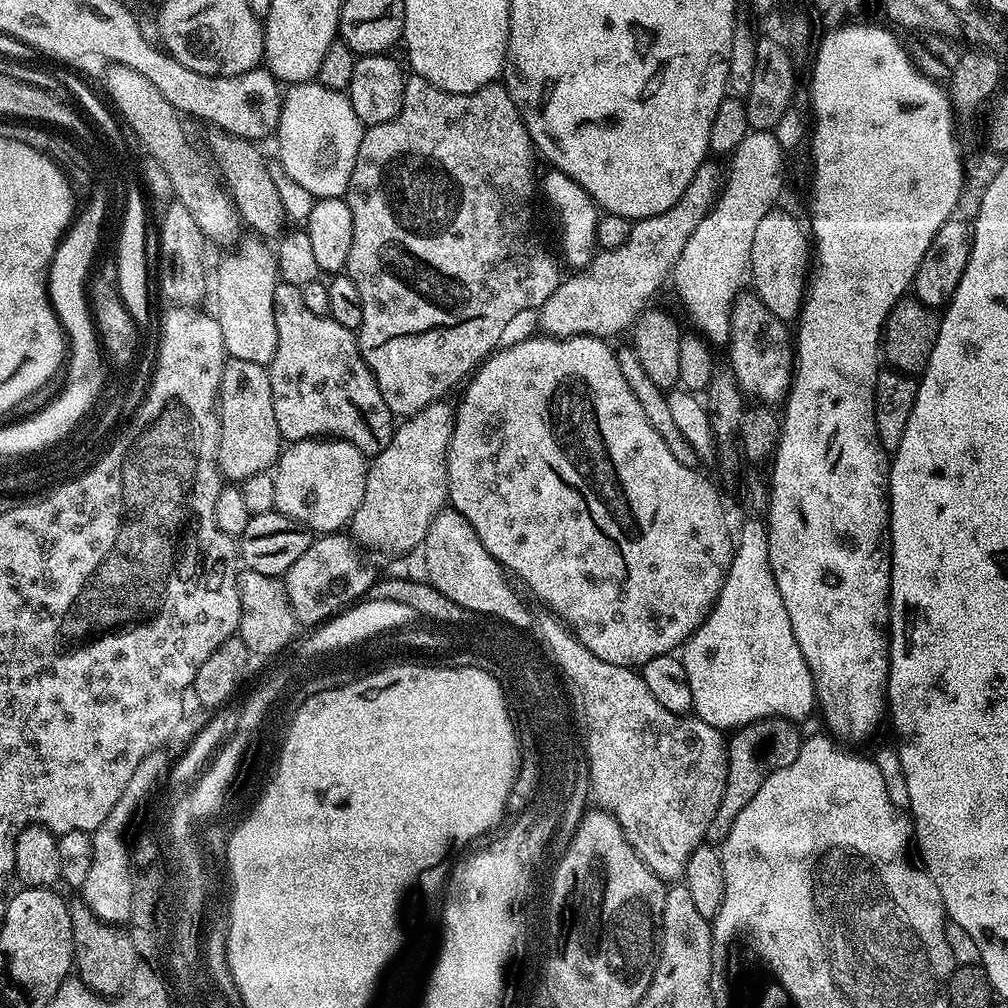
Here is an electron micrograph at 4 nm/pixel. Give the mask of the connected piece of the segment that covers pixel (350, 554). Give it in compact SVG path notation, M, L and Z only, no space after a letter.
M324 534L313 539L310 550L306 550L282 577L284 595L296 615L297 625L322 625L341 610L367 597L374 573L360 561L359 554L353 541L344 534Z

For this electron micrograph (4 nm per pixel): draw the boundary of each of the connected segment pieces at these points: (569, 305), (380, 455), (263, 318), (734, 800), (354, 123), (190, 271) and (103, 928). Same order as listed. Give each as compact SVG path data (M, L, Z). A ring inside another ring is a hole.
M706 162L702 166L698 166L694 178L690 178L690 186L686 186L682 198L678 198L678 202L674 202L674 206L670 206L670 210L652 216L649 220L635 221L630 230L630 238L626 238L626 242L622 242L622 246L618 246L609 252L597 251L587 268L573 271L571 273L573 276L569 280L568 277L561 279L558 290L554 290L554 294L550 294L550 298L546 298L546 302L538 309L540 324L548 331L545 333L549 337L599 336L601 338L612 338L608 336L616 336L619 332L627 333L631 329L640 317L641 312L649 307L650 301L648 299L664 283L666 285L669 283L672 270L675 263L680 259L682 250L686 247L686 242L690 240L690 236L694 234L698 224L715 207L720 197L722 170L720 174L719 166L712 163Z
M437 402L426 406L418 414L397 423L388 445L371 457L366 478L366 494L362 498L362 506L358 506L350 525L351 539L361 549L369 548L372 552L385 552L388 556L408 552L411 548L419 549L424 543L430 522L449 503L448 447L456 414L451 403L449 405L444 403L448 402Z
M251 239L244 244L244 256L228 256L217 266L216 272L214 268L214 315L222 330L224 351L231 359L268 366L272 363L278 342L272 309L278 283L276 257L273 249L264 245L267 243Z
M771 716L769 720L759 720L748 724L745 728L735 729L731 733L728 745L728 781L726 790L722 794L722 802L718 802L718 810L714 818L710 818L710 826L706 837L707 843L719 846L730 834L730 826L734 826L734 818L742 814L742 806L758 794L762 782L770 774L790 766L794 758L798 758L798 750L802 743L802 735L795 723L790 720L782 720L779 716Z
M319 81L291 84L283 93L276 131L281 169L317 199L344 196L357 161L365 125L344 92L322 86Z
M172 202L163 210L164 217L158 223L160 236L160 266L158 285L176 306L196 306L204 296L204 291L210 288L210 272L204 269L204 231L194 222L190 210L179 202ZM208 276L208 280L207 280Z
M76 898L69 903L70 926L72 927L72 954L74 968L78 978L88 988L103 995L111 991L123 980L124 973L131 967L134 946L131 945L129 933L123 927L108 924L84 903L83 899Z

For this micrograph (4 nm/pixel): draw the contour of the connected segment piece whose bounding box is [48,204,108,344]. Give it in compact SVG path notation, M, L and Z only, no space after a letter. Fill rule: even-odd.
M96 204L77 217L69 227L65 236L56 248L55 257L48 268L48 296L60 325L64 330L68 344L76 344L76 340L100 342L93 315L86 297L86 285L92 270L90 268L96 254L96 246L102 234L102 226L108 215Z

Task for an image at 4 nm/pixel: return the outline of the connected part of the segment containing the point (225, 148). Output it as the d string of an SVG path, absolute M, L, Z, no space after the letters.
M224 138L224 141L216 148L216 158L220 162L222 168L222 182L226 187L227 193L230 195L234 203L235 211L238 213L239 219L244 220L253 228L255 235L260 238L268 238L264 236L279 237L285 231L286 217L284 215L284 207L282 206L282 198L278 198L278 186L274 186L274 178L272 177L273 169L268 168L268 164L264 161L264 156L259 152L257 145L250 140L241 140L239 138Z

